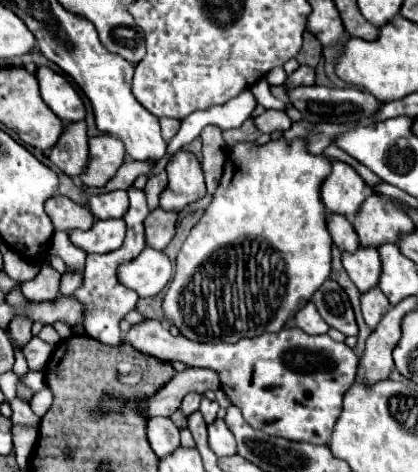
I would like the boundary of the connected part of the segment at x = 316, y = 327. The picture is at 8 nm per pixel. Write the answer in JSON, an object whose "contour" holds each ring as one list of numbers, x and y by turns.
{"contour":[[310,300,306,306,302,306,288,322,286,322,288,328,302,328,306,334,326,334,330,326,326,326,314,306,314,302]]}

